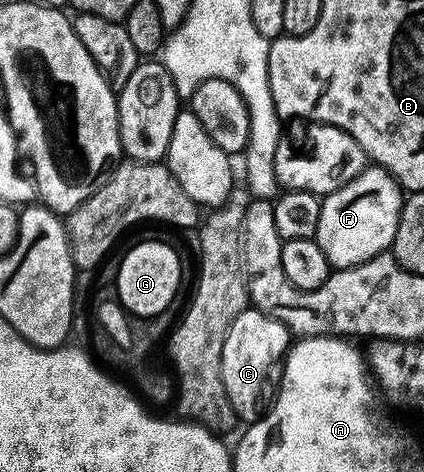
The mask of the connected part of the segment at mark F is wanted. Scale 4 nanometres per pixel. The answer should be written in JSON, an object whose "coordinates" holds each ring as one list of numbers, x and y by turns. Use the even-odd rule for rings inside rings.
{"coordinates":[[367,167,358,177,351,177,334,193,321,198,317,243,328,263,338,271,379,257,393,246,400,219,403,190,394,176,381,167]]}

